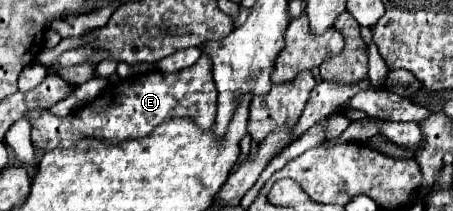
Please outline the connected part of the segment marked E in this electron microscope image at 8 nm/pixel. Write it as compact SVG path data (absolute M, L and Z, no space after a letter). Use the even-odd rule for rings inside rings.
M201 56L193 66L165 74L165 72L147 72L129 78L119 78L117 84L107 84L107 88L95 100L85 106L75 108L69 116L59 118L49 110L29 110L25 116L31 122L31 142L37 150L55 150L55 148L73 148L83 138L97 138L109 144L121 144L125 140L145 138L159 124L171 118L191 118L199 130L209 130L217 114L217 88L213 82L213 62L209 56ZM103 100L103 110L99 108Z

